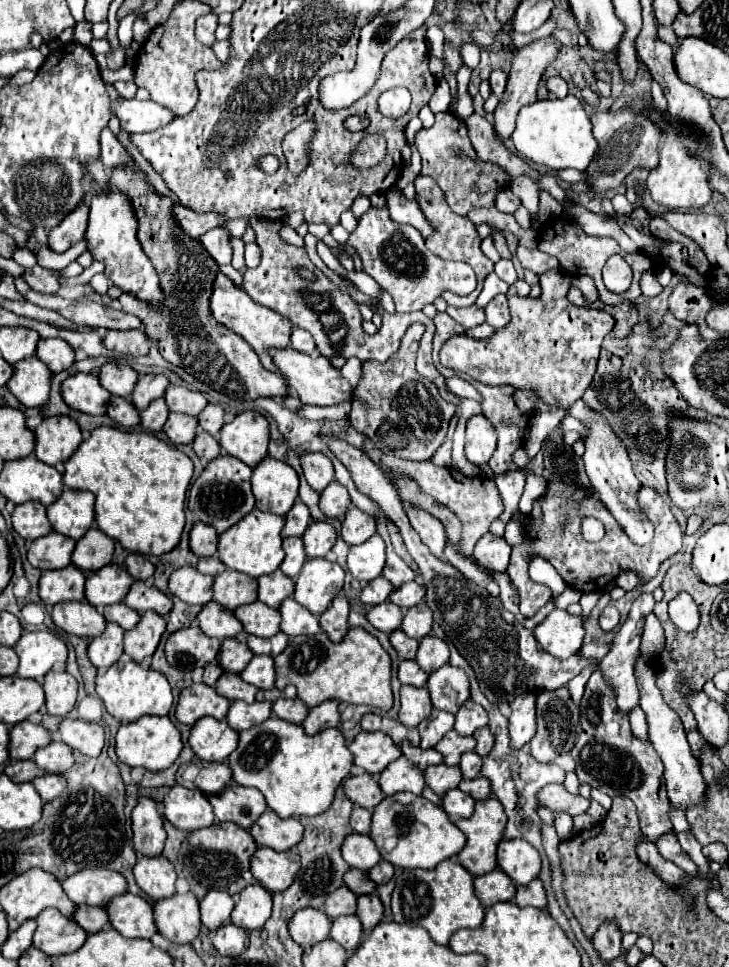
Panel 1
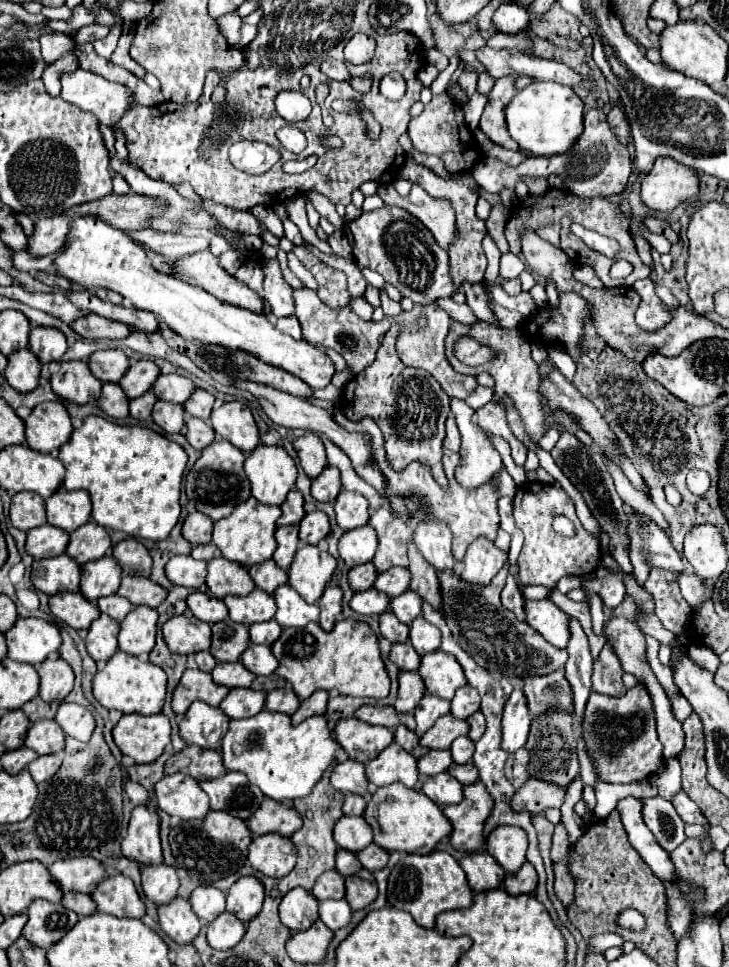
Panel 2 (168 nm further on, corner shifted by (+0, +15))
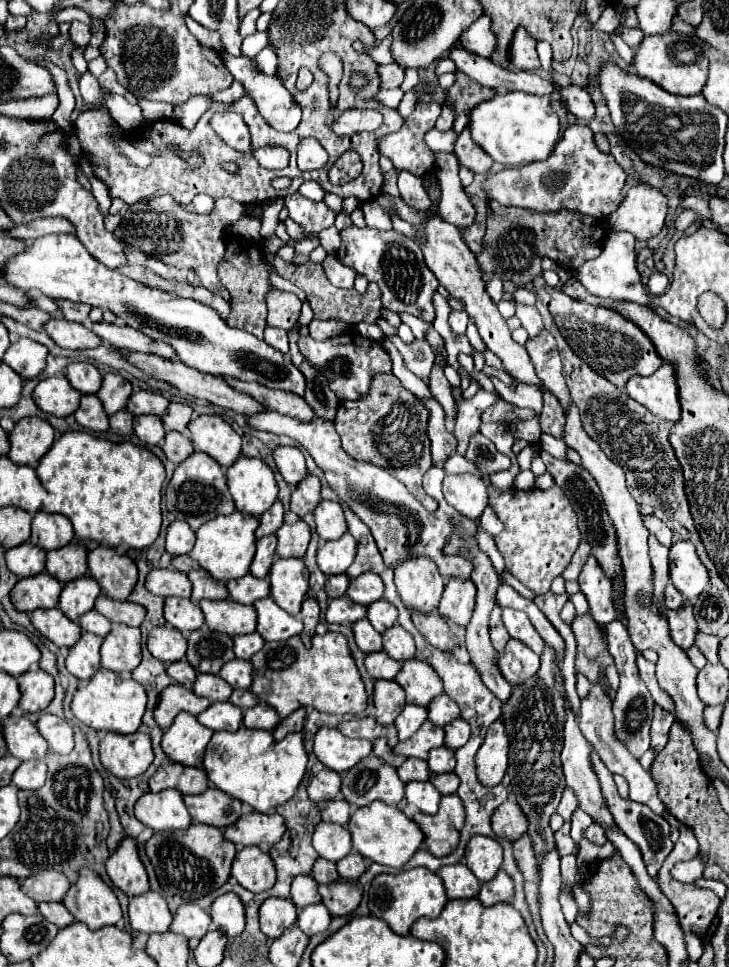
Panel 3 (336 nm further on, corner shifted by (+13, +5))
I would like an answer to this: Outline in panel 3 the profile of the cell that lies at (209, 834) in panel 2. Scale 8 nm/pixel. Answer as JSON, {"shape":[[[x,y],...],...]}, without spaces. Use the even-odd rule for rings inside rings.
{"shape":[[[191,824],[187,830],[155,832],[147,842],[147,856],[151,858],[165,896],[195,902],[227,882],[235,858],[235,844],[225,840],[223,832],[215,826]]]}

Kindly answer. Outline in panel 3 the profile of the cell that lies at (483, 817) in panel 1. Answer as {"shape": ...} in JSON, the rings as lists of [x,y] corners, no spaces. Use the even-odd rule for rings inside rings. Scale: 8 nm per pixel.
{"shape":[[[451,794],[441,798],[437,814],[415,814],[413,820],[419,822],[419,828],[425,832],[427,850],[441,858],[453,854],[459,844],[459,832],[465,822],[465,808],[461,798]]]}

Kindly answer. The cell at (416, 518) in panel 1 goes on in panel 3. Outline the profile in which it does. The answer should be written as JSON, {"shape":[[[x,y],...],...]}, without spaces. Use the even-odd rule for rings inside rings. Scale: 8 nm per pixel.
{"shape":[[[413,556],[395,566],[395,586],[409,610],[431,612],[443,594],[445,578],[427,556]]]}

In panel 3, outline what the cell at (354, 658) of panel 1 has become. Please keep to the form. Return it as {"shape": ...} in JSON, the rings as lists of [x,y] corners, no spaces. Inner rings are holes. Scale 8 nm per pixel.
{"shape":[[[341,632],[313,636],[313,646],[307,650],[299,636],[285,642],[267,642],[253,658],[251,692],[273,706],[281,718],[297,708],[315,708],[329,714],[359,714],[367,708],[367,690],[349,650],[347,638]]]}

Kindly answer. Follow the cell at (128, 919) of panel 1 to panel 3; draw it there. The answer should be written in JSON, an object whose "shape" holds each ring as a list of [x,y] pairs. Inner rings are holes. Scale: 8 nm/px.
{"shape":[[[81,870],[77,882],[63,898],[67,910],[75,920],[87,924],[91,930],[111,926],[121,920],[121,906],[111,886],[107,886],[93,870]]]}

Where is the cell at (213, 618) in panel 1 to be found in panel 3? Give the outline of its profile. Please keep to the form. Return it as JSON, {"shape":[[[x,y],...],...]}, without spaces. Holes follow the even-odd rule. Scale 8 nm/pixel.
{"shape":[[[167,598],[165,600],[165,620],[173,628],[181,630],[183,634],[199,630],[205,624],[201,608],[189,598]]]}

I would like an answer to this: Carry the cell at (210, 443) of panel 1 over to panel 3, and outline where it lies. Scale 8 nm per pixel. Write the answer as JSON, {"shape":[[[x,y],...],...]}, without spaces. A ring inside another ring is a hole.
{"shape":[[[169,430],[165,434],[165,444],[161,448],[173,464],[181,464],[185,458],[189,458],[195,452],[193,442],[187,436],[183,436],[179,432],[173,432],[173,430]]]}

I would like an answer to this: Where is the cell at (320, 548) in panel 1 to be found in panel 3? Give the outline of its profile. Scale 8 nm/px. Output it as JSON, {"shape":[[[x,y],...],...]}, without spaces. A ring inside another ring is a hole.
{"shape":[[[299,520],[297,524],[283,524],[277,532],[277,556],[279,558],[303,558],[311,540],[309,526]]]}

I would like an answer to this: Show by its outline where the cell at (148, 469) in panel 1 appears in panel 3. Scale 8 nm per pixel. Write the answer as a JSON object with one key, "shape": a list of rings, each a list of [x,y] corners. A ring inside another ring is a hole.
{"shape":[[[69,430],[55,440],[51,450],[41,458],[37,466],[37,476],[41,478],[45,490],[49,492],[43,508],[47,512],[65,514],[75,530],[79,540],[95,540],[99,544],[117,548],[147,548],[151,546],[161,528],[161,488],[165,480],[163,462],[143,446],[135,446],[131,442],[109,442],[105,438],[97,438],[85,430]]]}

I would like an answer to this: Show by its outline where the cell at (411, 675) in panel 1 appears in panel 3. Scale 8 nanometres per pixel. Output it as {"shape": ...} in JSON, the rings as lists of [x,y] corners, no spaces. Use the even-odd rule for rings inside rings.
{"shape":[[[373,652],[365,660],[365,668],[373,678],[383,678],[383,680],[395,680],[397,672],[401,670],[401,662],[389,658],[385,652]]]}

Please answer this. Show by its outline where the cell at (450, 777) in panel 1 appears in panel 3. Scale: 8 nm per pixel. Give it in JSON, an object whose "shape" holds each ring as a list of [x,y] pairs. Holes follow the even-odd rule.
{"shape":[[[407,758],[397,772],[399,772],[399,776],[401,776],[403,782],[409,782],[409,780],[425,782],[425,780],[429,780],[429,774],[431,774],[427,762],[419,760],[419,758]]]}

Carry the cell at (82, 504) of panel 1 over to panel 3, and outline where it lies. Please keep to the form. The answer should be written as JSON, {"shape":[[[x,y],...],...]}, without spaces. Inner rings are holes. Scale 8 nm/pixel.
{"shape":[[[39,510],[31,524],[31,538],[29,542],[43,548],[43,550],[55,550],[71,542],[73,528],[69,518],[61,514],[49,514],[45,510]]]}

